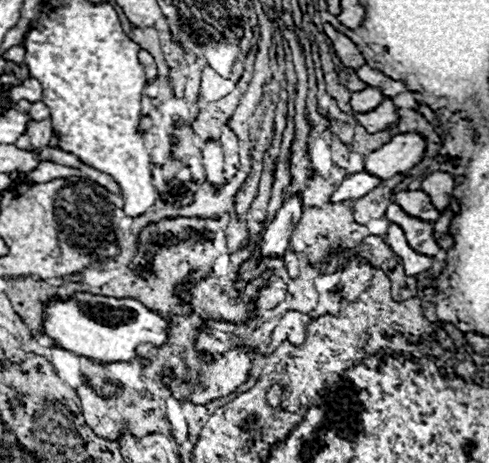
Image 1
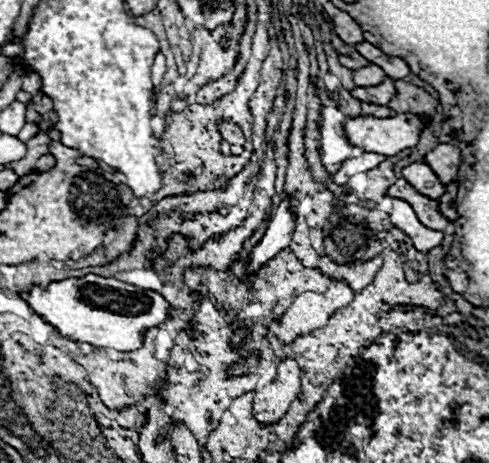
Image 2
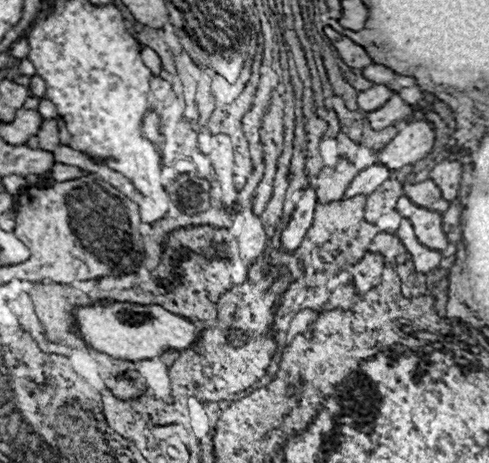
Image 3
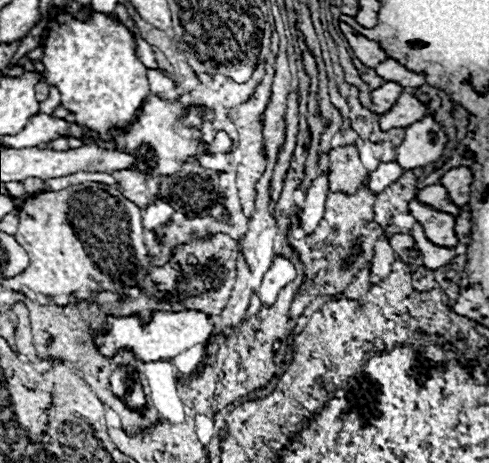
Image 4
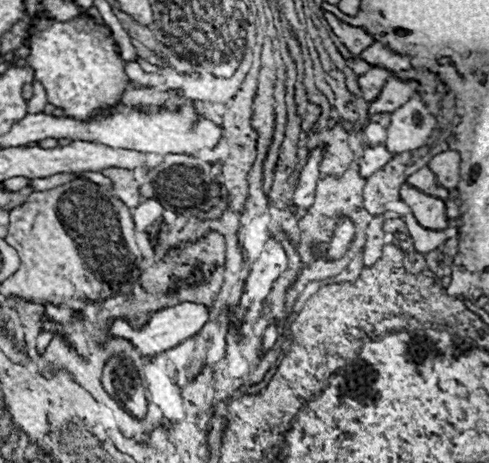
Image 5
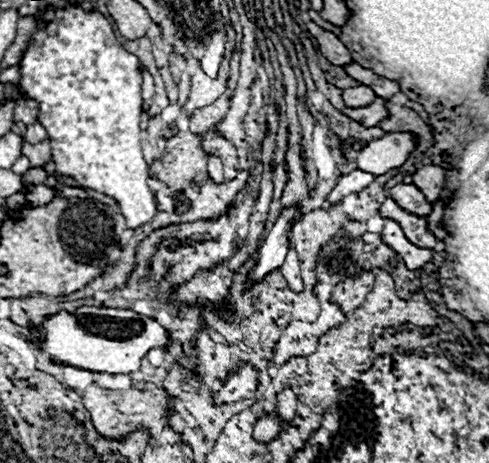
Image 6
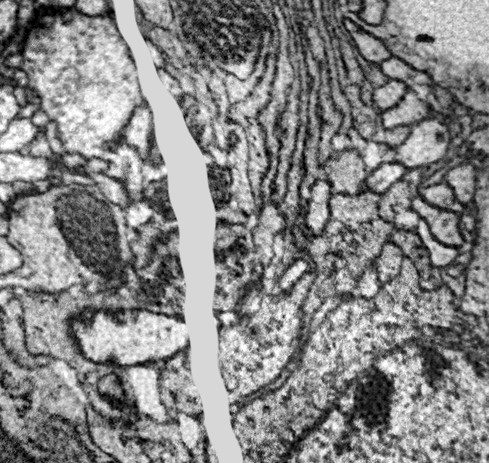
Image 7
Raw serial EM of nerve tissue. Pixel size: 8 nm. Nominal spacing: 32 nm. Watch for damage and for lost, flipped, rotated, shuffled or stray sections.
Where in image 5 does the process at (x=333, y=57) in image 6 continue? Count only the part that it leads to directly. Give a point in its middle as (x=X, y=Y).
(x=355, y=40)

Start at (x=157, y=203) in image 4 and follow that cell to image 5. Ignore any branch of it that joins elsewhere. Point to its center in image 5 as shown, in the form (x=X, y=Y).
(x=149, y=213)

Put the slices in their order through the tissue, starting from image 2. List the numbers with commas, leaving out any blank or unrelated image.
2, 6, 1, 3, 7, 4, 5

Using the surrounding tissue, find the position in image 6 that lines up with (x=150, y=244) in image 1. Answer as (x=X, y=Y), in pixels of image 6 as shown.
(x=155, y=257)

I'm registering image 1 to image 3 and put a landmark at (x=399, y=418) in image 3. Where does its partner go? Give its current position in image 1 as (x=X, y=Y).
(x=382, y=427)

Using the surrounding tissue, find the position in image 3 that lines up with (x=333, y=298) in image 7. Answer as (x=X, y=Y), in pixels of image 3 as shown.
(x=311, y=306)

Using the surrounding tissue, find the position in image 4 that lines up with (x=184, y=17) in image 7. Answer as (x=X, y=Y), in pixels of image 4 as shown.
(x=182, y=18)

